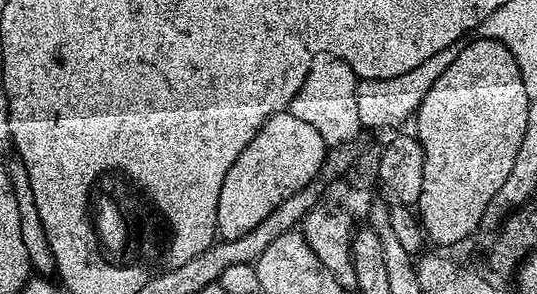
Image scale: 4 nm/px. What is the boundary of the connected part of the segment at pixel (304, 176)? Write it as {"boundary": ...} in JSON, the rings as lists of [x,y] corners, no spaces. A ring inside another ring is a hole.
{"boundary":[[[291,111],[273,115],[238,155],[236,165],[226,171],[222,195],[218,195],[217,234],[225,241],[245,236],[280,203],[315,182],[325,168],[325,158],[324,140],[314,127],[294,119]]]}

